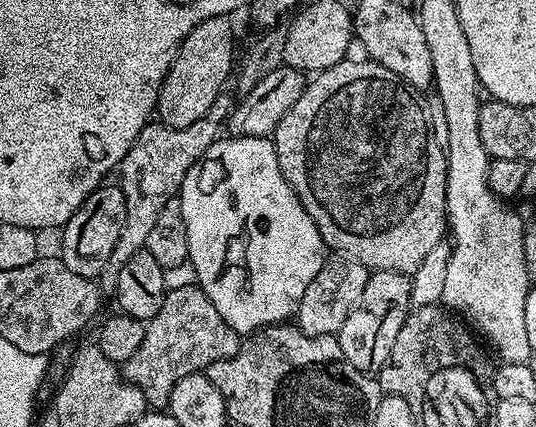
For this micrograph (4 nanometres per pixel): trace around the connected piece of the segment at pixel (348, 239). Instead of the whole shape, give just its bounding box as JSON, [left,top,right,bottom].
[274,59,448,275]

